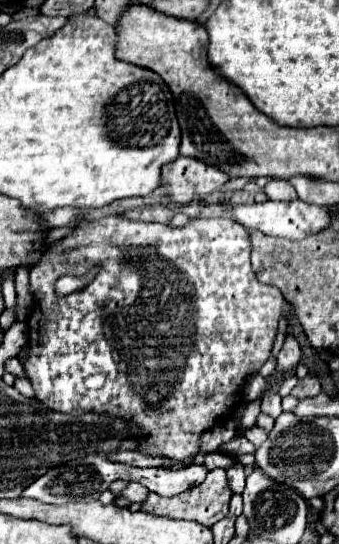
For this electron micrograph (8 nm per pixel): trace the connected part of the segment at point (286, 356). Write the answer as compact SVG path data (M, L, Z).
M293 335L285 337L285 345L283 345L281 353L277 355L277 365L279 365L279 369L281 369L283 373L295 373L295 367L297 367L297 363L299 363L299 359L301 359L301 349L299 349L295 337L293 337Z

